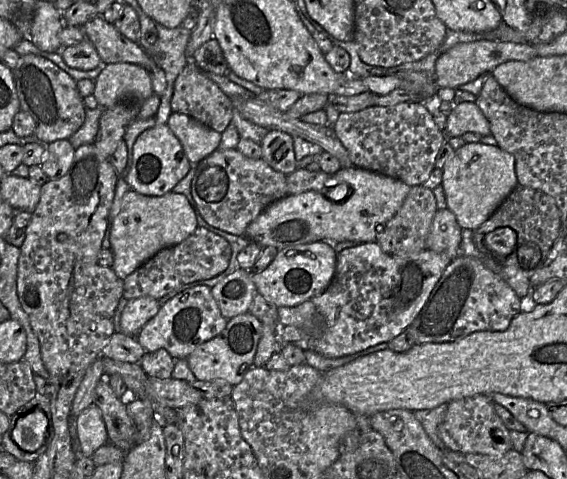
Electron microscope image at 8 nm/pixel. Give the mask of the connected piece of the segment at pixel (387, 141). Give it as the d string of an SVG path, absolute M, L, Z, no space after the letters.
M415 102L340 113L333 130L354 166L398 179L410 187L423 185L429 178L442 144L448 141L426 106Z

